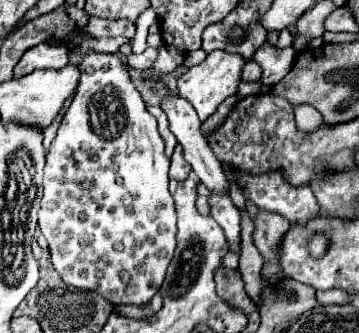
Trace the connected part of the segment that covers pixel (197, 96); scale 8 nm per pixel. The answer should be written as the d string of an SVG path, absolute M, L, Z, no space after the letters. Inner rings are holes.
M214 50L214 52L210 52L210 54L206 56L206 60L204 60L202 64L188 68L188 72L184 72L184 74L178 78L178 94L180 94L182 98L186 98L186 100L194 106L200 122L208 120L208 118L216 112L218 104L220 104L224 98L236 94L236 88L238 88L238 82L240 82L240 72L242 72L242 66L244 66L244 64L246 64L246 62L244 62L242 56L232 56L230 52Z

